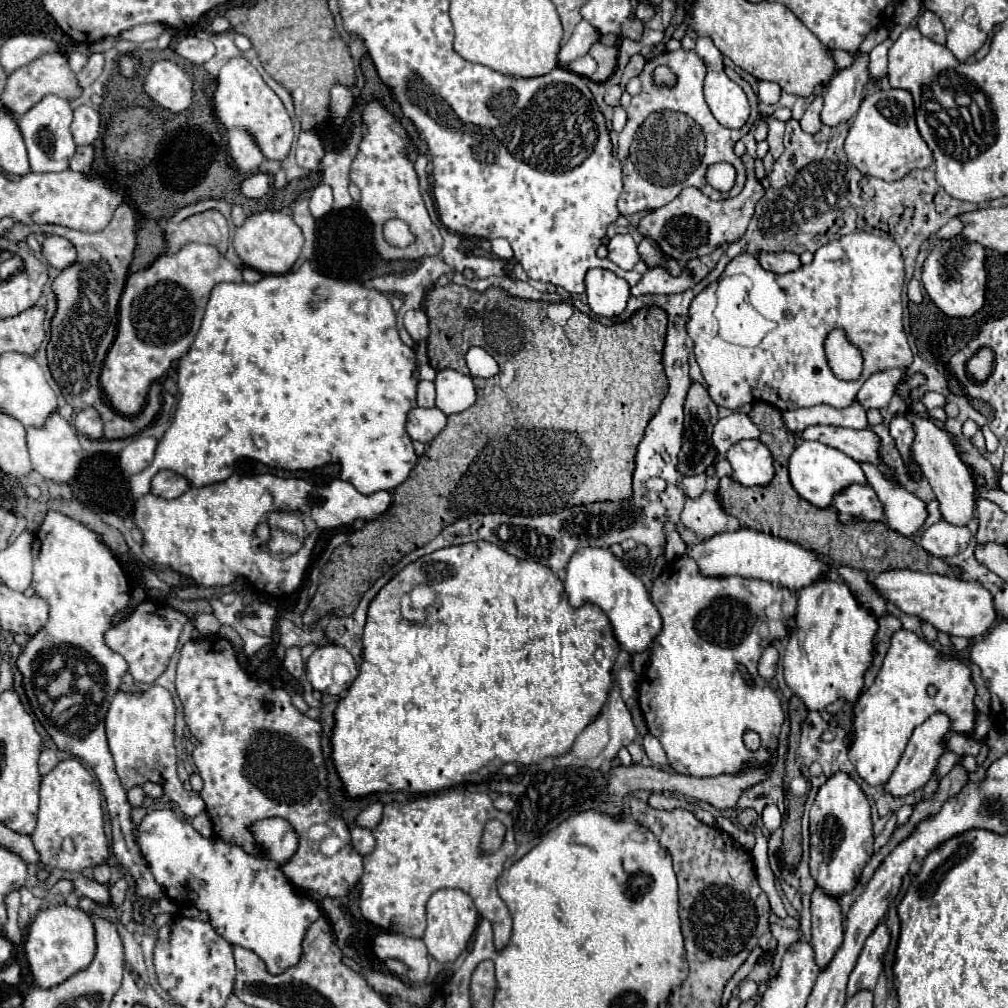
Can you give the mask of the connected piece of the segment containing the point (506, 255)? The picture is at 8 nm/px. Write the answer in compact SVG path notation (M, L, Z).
M495 238L491 242L491 250L501 258L501 260L511 260L513 258L513 250L511 250L511 244L505 240L505 238Z

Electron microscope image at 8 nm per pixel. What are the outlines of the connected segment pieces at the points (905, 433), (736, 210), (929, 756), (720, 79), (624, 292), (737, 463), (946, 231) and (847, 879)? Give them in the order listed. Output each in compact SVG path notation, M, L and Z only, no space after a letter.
M899 414L897 418L893 418L893 422L889 424L891 436L897 442L897 448L901 450L905 460L911 460L911 442L913 442L913 426L909 426L909 422L905 422L905 414Z
M745 154L741 160L747 166L747 182L739 196L727 198L721 202L713 202L707 196L703 196L701 190L697 188L683 188L683 192L675 200L671 200L669 204L657 210L651 210L639 220L637 230L641 232L641 236L653 238L669 258L687 260L687 262L693 258L711 254L715 248L741 238L741 234L745 232L745 226L749 224L749 218L753 216L755 204L759 202L761 194L765 194L763 186L755 178L753 158Z
M935 712L935 714L929 716L921 726L915 728L915 732L913 732L913 736L911 736L911 740L909 740L909 744L907 744L903 756L901 756L901 762L897 764L897 768L895 768L895 772L891 774L891 778L887 780L885 788L887 788L887 792L891 792L893 796L913 794L913 792L917 792L919 788L923 788L923 786L929 782L929 778L933 776L933 770L935 770L935 766L937 766L941 754L945 754L945 752L955 752L957 756L961 756L961 754L977 756L979 748L981 748L981 742L977 742L977 740L973 740L973 738L969 738L969 736L963 736L963 734L959 734L959 732L951 732L951 718L949 718L947 714Z
M699 36L699 38L697 38L695 52L703 58L705 68L707 68L707 74L705 74L705 100L707 100L707 104L709 104L713 116L715 116L723 126L741 128L741 126L747 122L747 118L749 118L749 102L747 102L747 98L745 98L745 92L743 92L733 80L729 80L729 76L725 74L723 54L715 48L715 44L711 42L711 38L705 38L705 36Z
M593 268L589 270L585 282L587 282L589 308L597 316L617 318L625 310L627 300L631 296L629 284L625 278L619 278L609 270Z
M741 440L729 452L727 460L733 468L733 480L743 486L765 486L771 482L773 456L759 440Z
M951 218L935 234L931 234L931 238L945 238L945 240L949 240L949 238L955 238L959 232L961 232L961 220L959 218Z
M845 772L831 776L817 792L811 808L811 876L815 884L833 898L849 894L861 878L863 866L873 854L871 808L859 784Z

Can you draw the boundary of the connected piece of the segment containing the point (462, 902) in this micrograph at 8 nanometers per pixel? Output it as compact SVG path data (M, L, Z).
M437 890L427 902L427 930L423 942L427 944L429 954L439 962L453 962L467 948L477 920L477 908L463 890Z

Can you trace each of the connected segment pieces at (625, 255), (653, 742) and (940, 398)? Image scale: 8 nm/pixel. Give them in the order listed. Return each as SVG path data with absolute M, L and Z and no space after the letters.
M615 234L607 244L607 258L615 262L621 270L631 270L639 262L637 244L631 238L631 234Z
M647 734L647 736L645 736L645 740L643 740L643 748L645 748L645 754L649 756L649 760L651 760L653 764L657 764L657 766L663 766L663 764L667 764L665 750L663 750L661 742L659 742L655 736Z
M927 392L921 402L927 406L927 410L933 410L933 408L937 408L937 406L945 406L947 398L945 398L943 394L937 394L937 392Z

